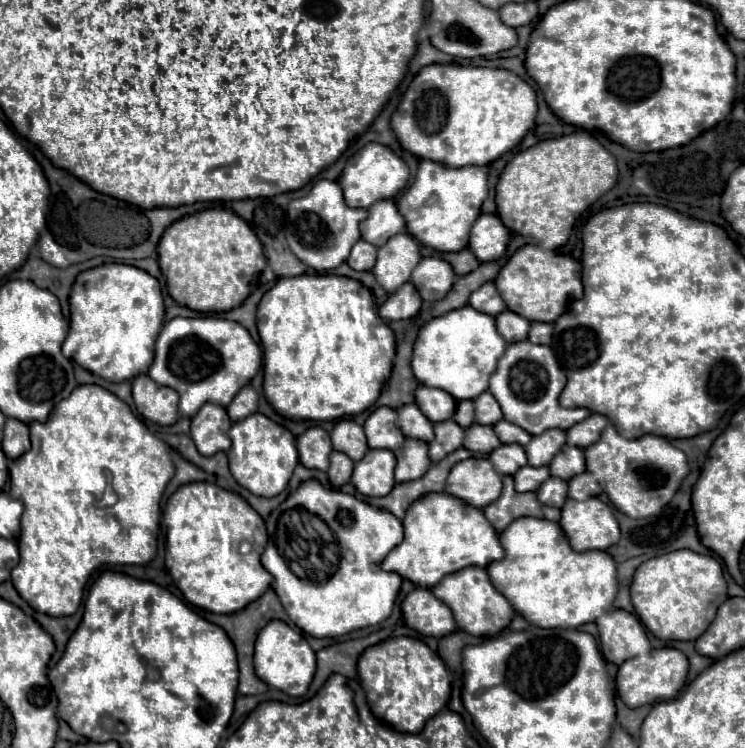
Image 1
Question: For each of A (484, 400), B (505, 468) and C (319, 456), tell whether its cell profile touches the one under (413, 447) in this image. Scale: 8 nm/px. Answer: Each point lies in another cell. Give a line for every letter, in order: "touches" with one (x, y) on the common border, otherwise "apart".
A: apart
B: apart
C: apart

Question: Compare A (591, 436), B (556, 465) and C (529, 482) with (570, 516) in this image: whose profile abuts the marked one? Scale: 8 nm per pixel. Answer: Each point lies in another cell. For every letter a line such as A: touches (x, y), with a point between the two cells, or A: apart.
A: apart
B: apart
C: apart

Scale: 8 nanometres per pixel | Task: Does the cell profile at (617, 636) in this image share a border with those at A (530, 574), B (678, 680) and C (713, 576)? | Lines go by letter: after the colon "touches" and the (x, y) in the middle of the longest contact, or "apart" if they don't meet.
A: touches (604, 612)
B: touches (635, 656)
C: touches (641, 622)

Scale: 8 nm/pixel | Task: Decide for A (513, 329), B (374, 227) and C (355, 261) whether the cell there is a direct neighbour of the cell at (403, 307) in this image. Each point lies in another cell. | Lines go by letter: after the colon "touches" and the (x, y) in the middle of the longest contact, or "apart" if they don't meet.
A: apart
B: apart
C: apart

